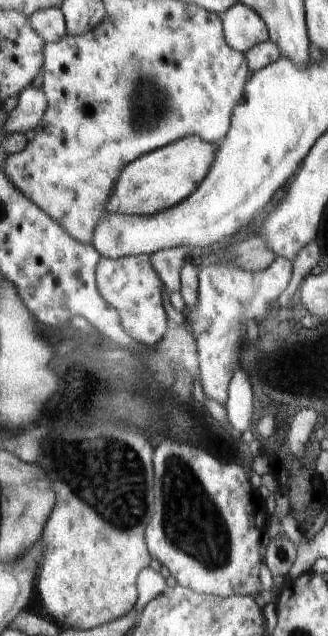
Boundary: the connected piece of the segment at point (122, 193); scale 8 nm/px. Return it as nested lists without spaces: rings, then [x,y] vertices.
[[[199,136],[180,137],[178,141],[153,150],[132,161],[120,173],[118,184],[107,200],[106,213],[155,215],[179,205],[206,180],[218,153],[218,144],[209,143]]]

